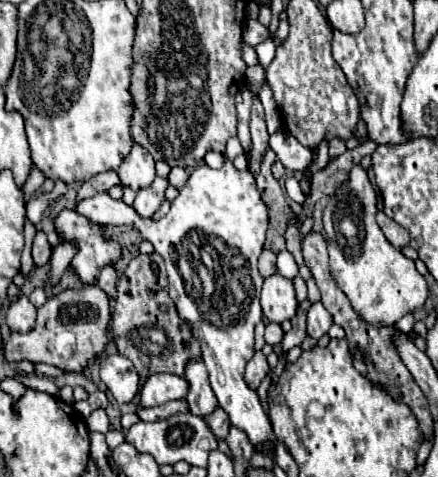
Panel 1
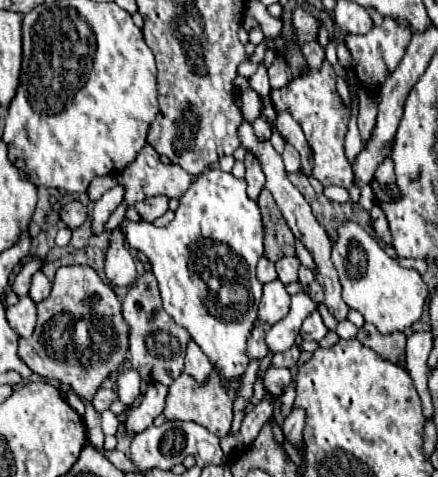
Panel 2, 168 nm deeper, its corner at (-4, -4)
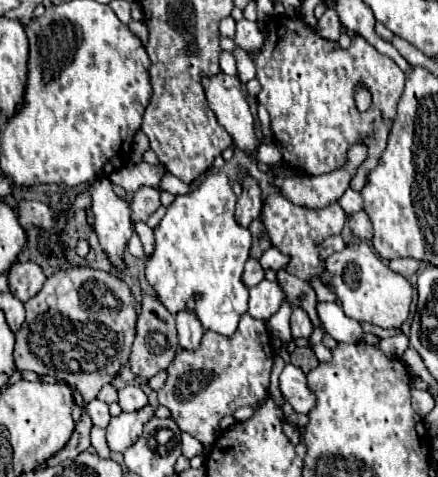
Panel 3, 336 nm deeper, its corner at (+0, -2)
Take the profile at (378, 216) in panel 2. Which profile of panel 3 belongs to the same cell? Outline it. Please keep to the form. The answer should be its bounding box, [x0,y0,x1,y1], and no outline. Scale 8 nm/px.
[348,210,372,242]

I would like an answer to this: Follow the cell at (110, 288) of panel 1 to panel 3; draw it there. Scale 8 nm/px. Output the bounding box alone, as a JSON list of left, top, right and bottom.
[88,178,134,266]

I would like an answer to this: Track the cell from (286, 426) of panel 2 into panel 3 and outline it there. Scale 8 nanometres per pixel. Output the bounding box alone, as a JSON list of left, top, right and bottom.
[280,364,316,412]

